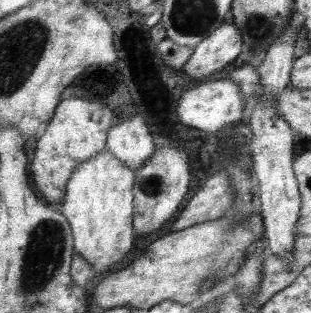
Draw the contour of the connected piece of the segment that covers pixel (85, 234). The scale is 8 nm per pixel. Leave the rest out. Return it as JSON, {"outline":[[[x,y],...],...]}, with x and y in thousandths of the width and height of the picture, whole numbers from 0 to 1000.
{"outline":[[[341,473],[283,518],[251,527],[215,585],[193,674],[225,706],[228,738],[241,748],[244,808],[286,834],[312,879],[344,872],[360,847],[379,847],[431,783],[428,597],[437,550],[399,530]]]}

